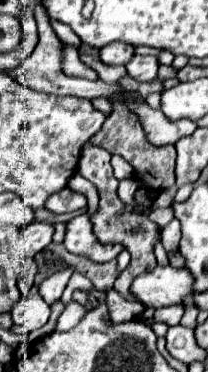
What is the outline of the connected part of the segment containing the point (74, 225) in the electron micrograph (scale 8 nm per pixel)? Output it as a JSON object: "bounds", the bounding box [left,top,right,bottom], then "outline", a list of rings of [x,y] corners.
{"bounds":[64,215,124,263],"outline":[[[76,215],[66,223],[66,235],[64,235],[64,247],[70,253],[80,253],[86,255],[92,261],[104,263],[116,259],[122,251],[124,245],[102,245],[94,239],[92,233],[92,223],[86,215]]]}

